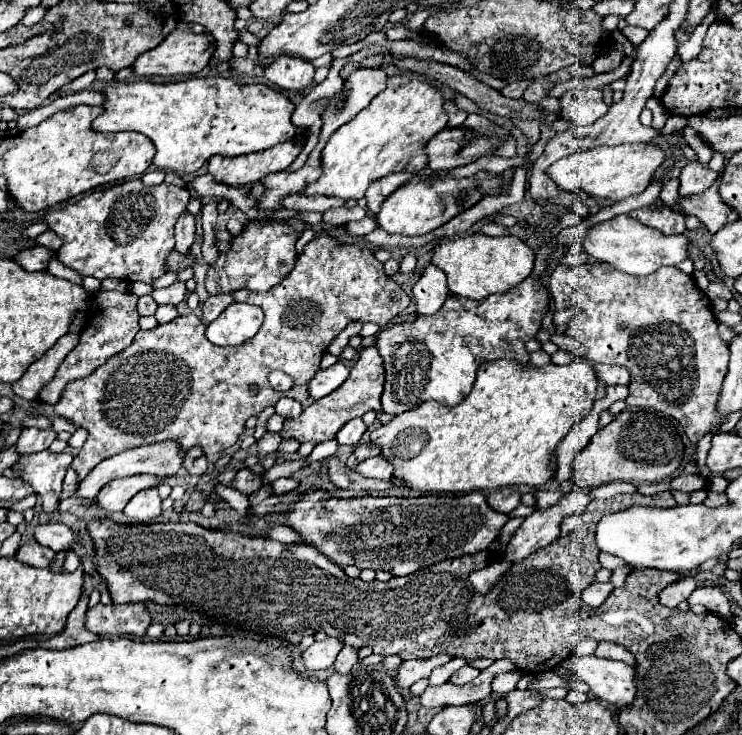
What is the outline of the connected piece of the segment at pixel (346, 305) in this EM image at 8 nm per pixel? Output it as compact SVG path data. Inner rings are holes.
M319 232L303 248L295 262L295 268L281 284L277 284L269 292L237 290L233 298L263 306L265 322L251 340L239 346L219 348L205 338L205 326L195 314L177 316L173 322L159 324L153 330L139 330L129 348L125 348L117 356L111 356L107 364L97 368L91 376L75 380L67 386L53 410L55 414L71 420L75 426L87 428L89 432L87 442L71 464L71 468L77 472L77 484L85 480L85 476L101 460L107 460L129 448L167 440L171 438L171 434L177 436L177 440L181 440L185 448L203 446L205 454L223 452L225 448L233 446L245 432L247 418L259 414L267 406L275 406L281 396L289 396L297 402L305 402L309 398L307 382L319 370L319 362L327 346L349 322L361 320L385 328L393 316L397 316L411 304L405 290L395 280L385 276L383 264L375 260L369 248L361 248L359 244L341 244L327 232ZM271 370L287 372L295 380L293 388L285 394L275 392L267 380ZM251 386L257 386L259 394L253 394Z

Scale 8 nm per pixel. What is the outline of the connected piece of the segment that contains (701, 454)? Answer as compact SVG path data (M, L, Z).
M705 436L697 444L697 468L703 470L703 466L706 464L707 454L711 446L712 436Z

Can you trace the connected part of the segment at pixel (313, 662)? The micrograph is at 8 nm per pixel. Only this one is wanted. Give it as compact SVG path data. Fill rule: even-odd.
M329 636L321 642L313 642L305 652L303 652L303 662L309 670L327 670L333 666L337 654L341 652L343 644L341 640Z

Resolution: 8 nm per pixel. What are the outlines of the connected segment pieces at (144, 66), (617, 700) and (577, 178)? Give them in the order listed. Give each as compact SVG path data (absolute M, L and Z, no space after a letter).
M179 20L177 28L173 32L169 32L169 36L157 48L141 54L135 60L133 70L135 70L135 76L161 76L161 78L167 78L167 80L171 80L171 78L177 80L177 78L199 74L209 64L209 58L213 56L213 50L215 50L213 36L209 32L195 34L195 32L191 32L191 28L185 20Z
M571 656L561 666L571 668L599 700L613 706L627 706L635 698L635 670L617 660L597 656Z
M621 144L621 146L599 146L585 152L575 152L549 166L547 174L567 192L587 192L597 200L619 202L623 198L641 194L653 180L655 172L663 166L667 154L657 144Z

